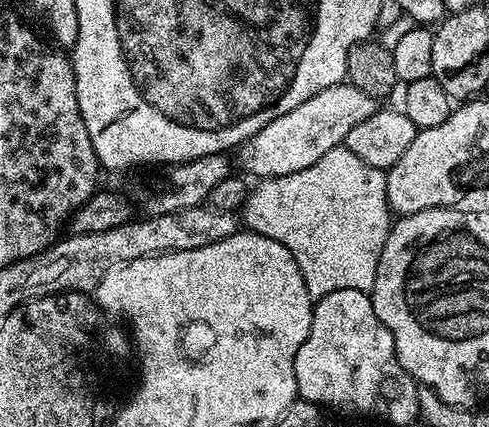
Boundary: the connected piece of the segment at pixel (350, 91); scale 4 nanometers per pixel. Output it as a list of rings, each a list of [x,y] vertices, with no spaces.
[[[339,84],[332,88],[324,88],[316,96],[304,100],[292,112],[284,112],[284,116],[276,116],[253,138],[237,147],[238,162],[247,170],[247,175],[255,174],[255,179],[279,178],[292,172],[300,172],[316,160],[320,160],[328,151],[345,143],[348,132],[356,128],[368,116],[380,109],[379,99],[360,92],[360,88],[349,84]]]

